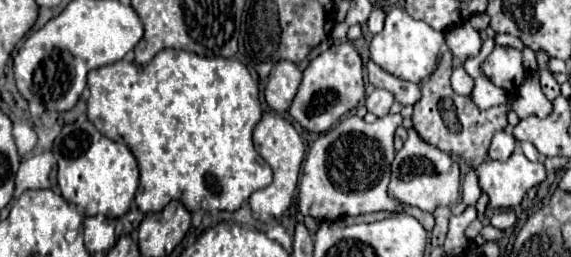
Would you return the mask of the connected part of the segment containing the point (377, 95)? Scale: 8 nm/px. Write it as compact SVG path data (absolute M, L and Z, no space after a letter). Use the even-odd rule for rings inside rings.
M374 89L374 91L366 97L366 109L368 109L370 113L374 113L376 117L388 115L392 103L394 103L392 93L388 93L388 91L384 91L384 89Z

